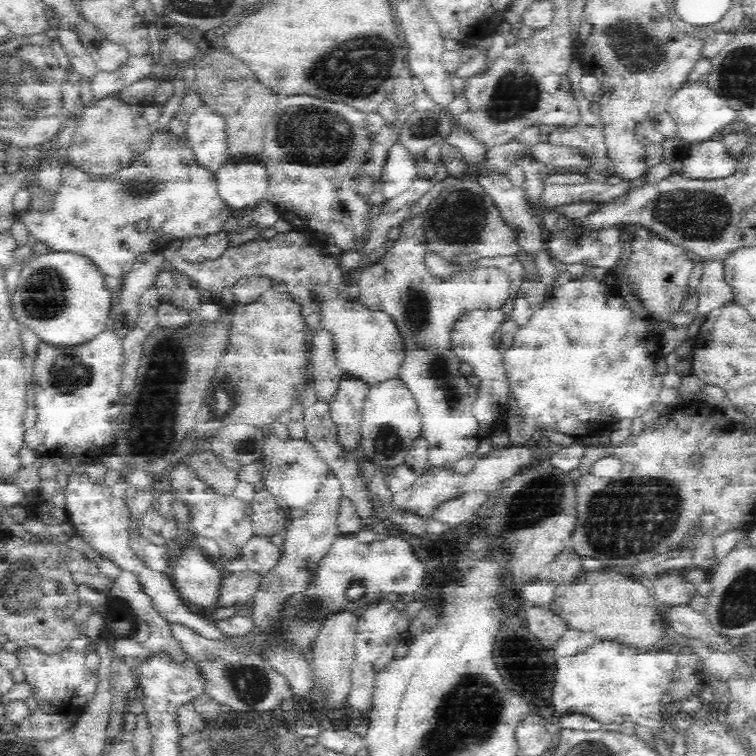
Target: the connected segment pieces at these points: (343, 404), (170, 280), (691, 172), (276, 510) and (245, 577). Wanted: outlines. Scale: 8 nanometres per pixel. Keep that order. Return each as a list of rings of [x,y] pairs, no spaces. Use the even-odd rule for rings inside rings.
[[[343,376],[334,400],[329,403],[330,415],[336,425],[339,448],[347,454],[360,451],[360,424],[368,391],[369,386],[365,382]]]
[[[160,272],[153,285],[161,294],[161,302],[174,301],[178,307],[196,313],[206,296],[180,272]]]
[[[708,140],[691,148],[678,172],[693,180],[720,181],[733,176],[738,164],[739,159],[728,154],[721,141]]]
[[[263,486],[255,492],[252,505],[253,534],[266,535],[266,537],[282,534],[285,518],[283,512],[275,501],[275,496],[270,494]]]
[[[246,569],[242,572],[224,574],[222,578],[220,607],[250,606],[254,594],[260,588],[260,574]]]

